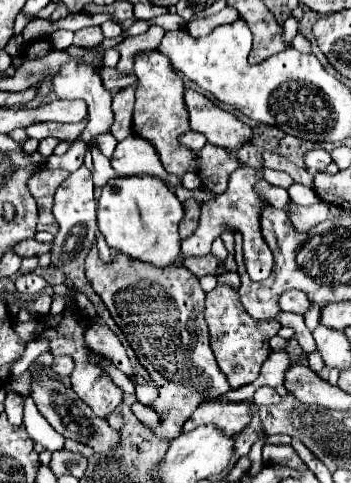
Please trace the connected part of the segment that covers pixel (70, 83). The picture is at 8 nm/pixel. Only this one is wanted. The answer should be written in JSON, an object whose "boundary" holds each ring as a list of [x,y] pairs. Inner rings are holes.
{"boundary":[[[89,51],[87,55],[83,55],[83,63],[79,63],[77,59],[71,59],[71,61],[67,61],[61,67],[61,71],[55,77],[51,77],[53,91],[57,93],[59,99],[73,99],[73,97],[77,97],[77,99],[83,99],[87,103],[87,107],[89,107],[89,127],[81,135],[81,139],[85,139],[85,141],[89,141],[89,137],[95,137],[99,133],[107,133],[109,131],[109,125],[113,123],[113,113],[109,111],[111,93],[103,87],[101,77],[99,77],[101,65],[95,67],[91,63],[93,57],[95,57],[95,51]]]}

